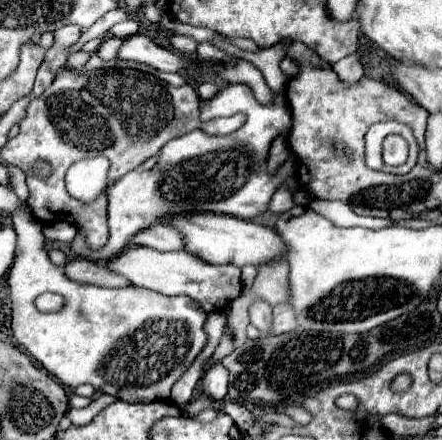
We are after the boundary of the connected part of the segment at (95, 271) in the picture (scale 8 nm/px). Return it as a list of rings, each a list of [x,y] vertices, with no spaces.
[[[71,258],[65,266],[63,272],[69,280],[77,280],[81,284],[95,284],[95,286],[107,286],[107,288],[121,288],[121,286],[131,286],[129,280],[123,276],[111,274],[101,262],[91,262],[85,258]]]

